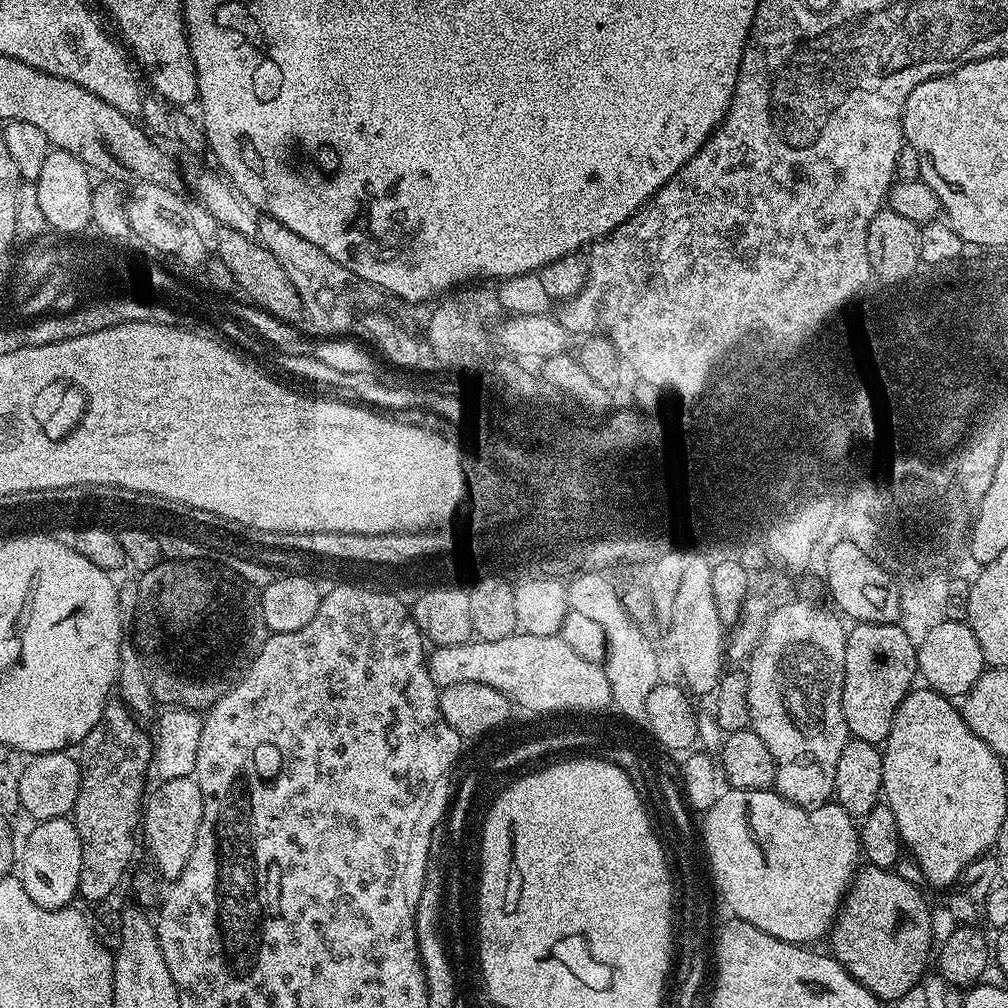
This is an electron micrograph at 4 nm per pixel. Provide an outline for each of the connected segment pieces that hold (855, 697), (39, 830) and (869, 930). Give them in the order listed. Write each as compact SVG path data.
M853 623L846 635L846 674L842 686L842 714L855 739L880 746L888 739L894 714L917 679L917 641L899 624Z
M59 816L53 820L41 820L36 829L28 836L28 841L22 844L22 859L18 864L18 879L24 883L26 894L38 906L43 908L67 908L77 899L80 890L80 875L82 874L82 842L75 824L71 819Z
M864 866L853 876L851 884L848 886L848 892L844 896L844 901L840 904L840 908L836 912L836 918L832 922L832 931L826 937L826 944L829 944L830 954L836 961L846 969L856 981L862 986L866 986L866 990L870 990L870 994L874 994L880 1000L885 1002L894 1002L898 998L902 998L902 994L906 994L906 990L917 987L921 983L920 980L924 976L924 971L928 968L928 955L930 957L934 952L934 944L932 948L932 912L928 909L928 900L907 880L904 876L899 876L898 871L892 868L875 868Z

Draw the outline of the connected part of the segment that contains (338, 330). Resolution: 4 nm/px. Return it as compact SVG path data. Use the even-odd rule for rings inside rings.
M273 216L261 219L258 239L266 250L270 250L270 254L274 254L274 258L278 258L282 270L286 270L290 282L294 282L294 290L298 290L302 298L308 324L312 323L318 331L325 332L328 336L338 336L337 338L357 327L356 313L374 295L371 287L365 286L354 273L346 270L346 266L334 262L334 258L330 258L326 250L318 250L314 242L306 242L306 238L294 234L294 230L282 226L282 222L278 222Z

